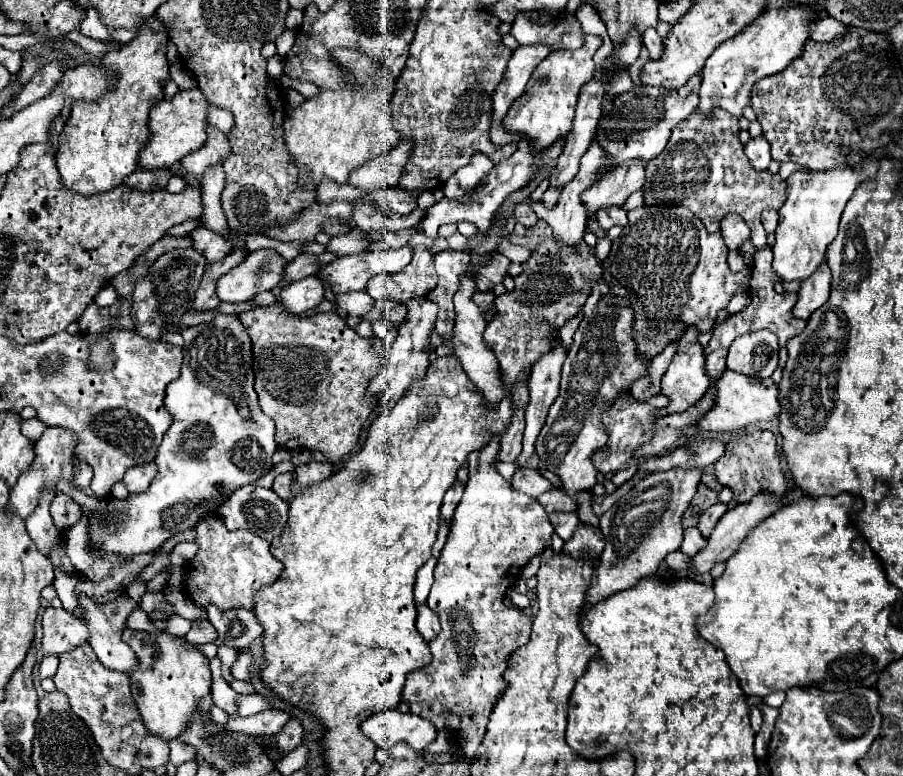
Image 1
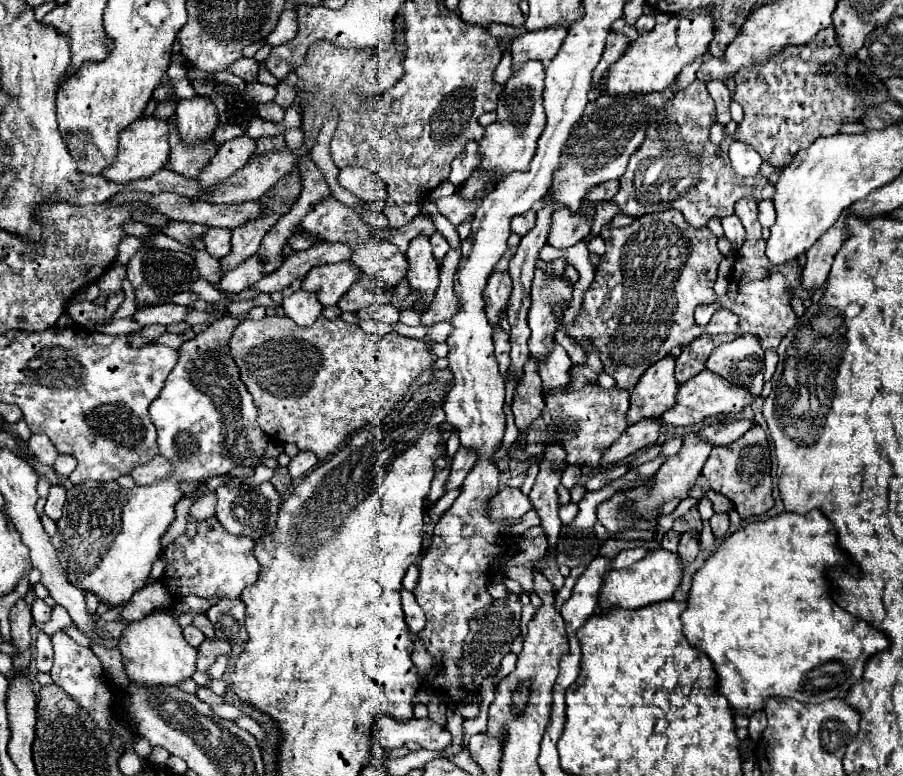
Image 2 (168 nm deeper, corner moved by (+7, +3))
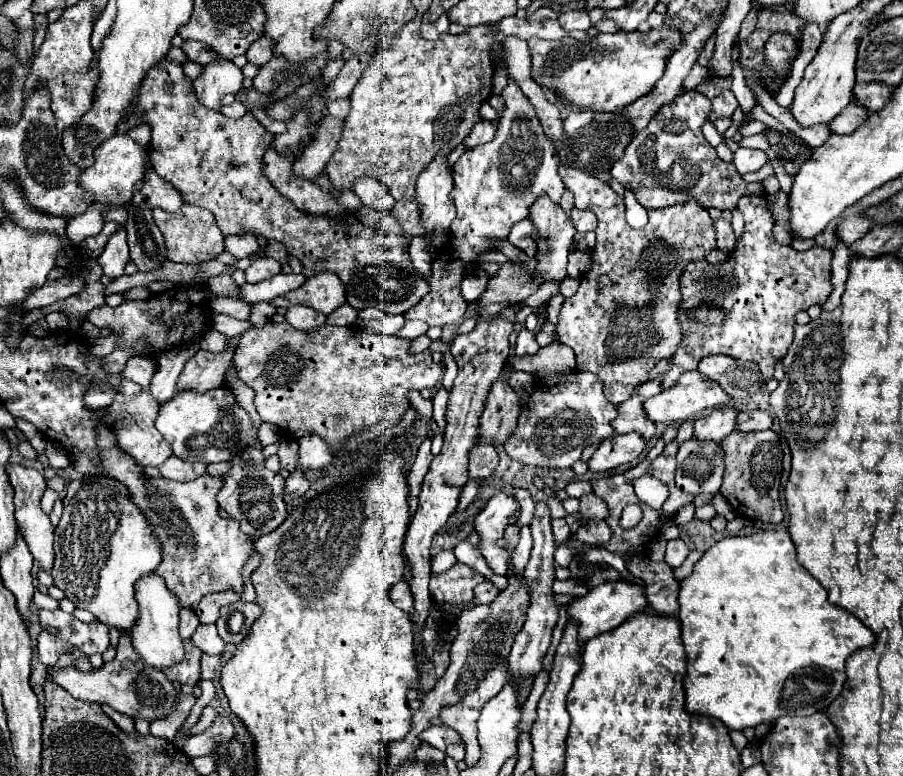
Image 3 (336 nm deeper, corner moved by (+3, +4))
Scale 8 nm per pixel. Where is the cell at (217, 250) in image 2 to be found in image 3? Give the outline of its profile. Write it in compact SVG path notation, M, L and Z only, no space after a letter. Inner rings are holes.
M244 233L244 235L228 235L224 239L224 249L232 253L236 259L240 257L250 257L252 253L258 251L258 241L256 235Z

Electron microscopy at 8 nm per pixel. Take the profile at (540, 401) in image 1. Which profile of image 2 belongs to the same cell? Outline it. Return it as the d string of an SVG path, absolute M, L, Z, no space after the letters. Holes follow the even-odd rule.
M540 268L536 270L532 284L532 308L528 312L528 324L532 336L528 340L530 352L538 362L552 350L554 332L556 332L556 316L554 302L572 298L572 286L564 280L564 276L548 276Z

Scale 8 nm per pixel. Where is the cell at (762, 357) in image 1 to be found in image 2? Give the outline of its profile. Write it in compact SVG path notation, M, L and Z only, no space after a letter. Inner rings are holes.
M740 336L732 342L726 342L718 348L714 348L710 358L706 360L706 368L718 376L724 376L726 380L732 380L732 384L734 384L736 370L740 370L740 368L762 368L762 360L764 360L764 350L760 346L760 340L756 336Z

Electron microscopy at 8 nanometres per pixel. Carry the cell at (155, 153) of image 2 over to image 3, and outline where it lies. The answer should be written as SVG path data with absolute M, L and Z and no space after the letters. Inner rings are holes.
M116 133L100 145L100 151L96 151L96 163L80 175L80 185L86 191L94 193L94 201L108 205L126 205L132 195L142 189L148 165L150 159L146 147L136 143L128 133Z

